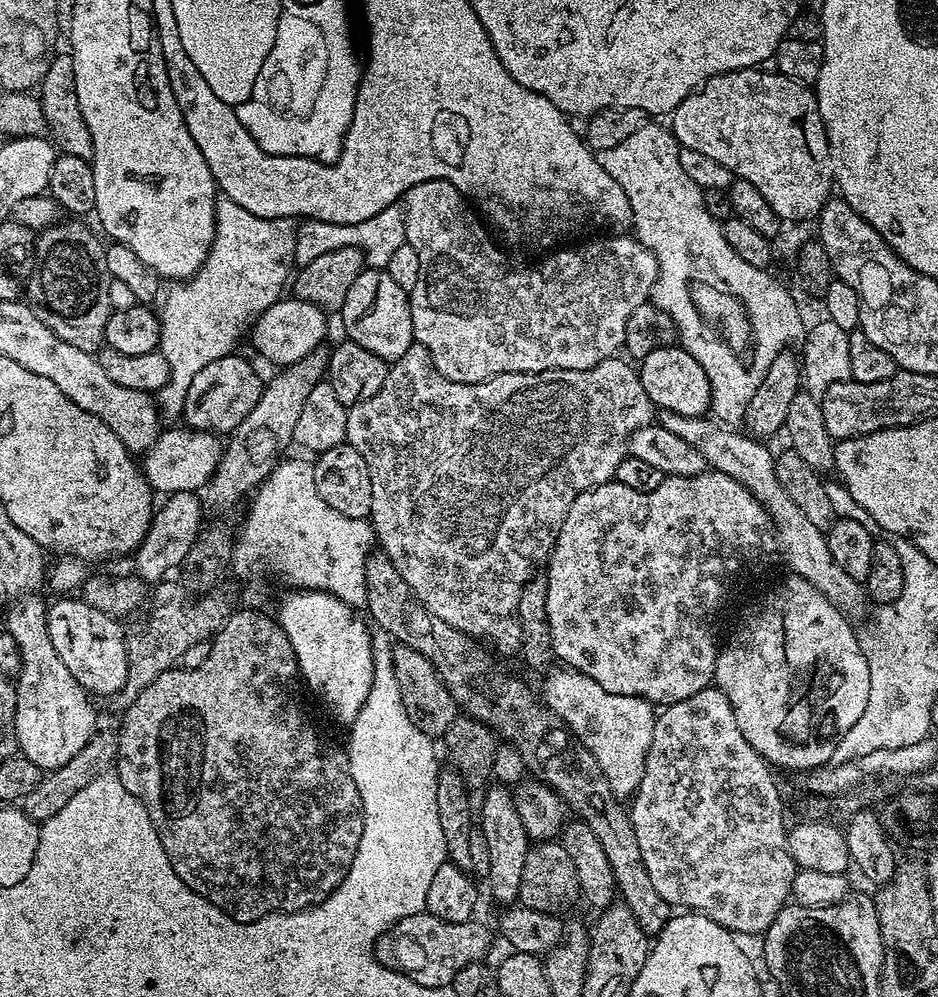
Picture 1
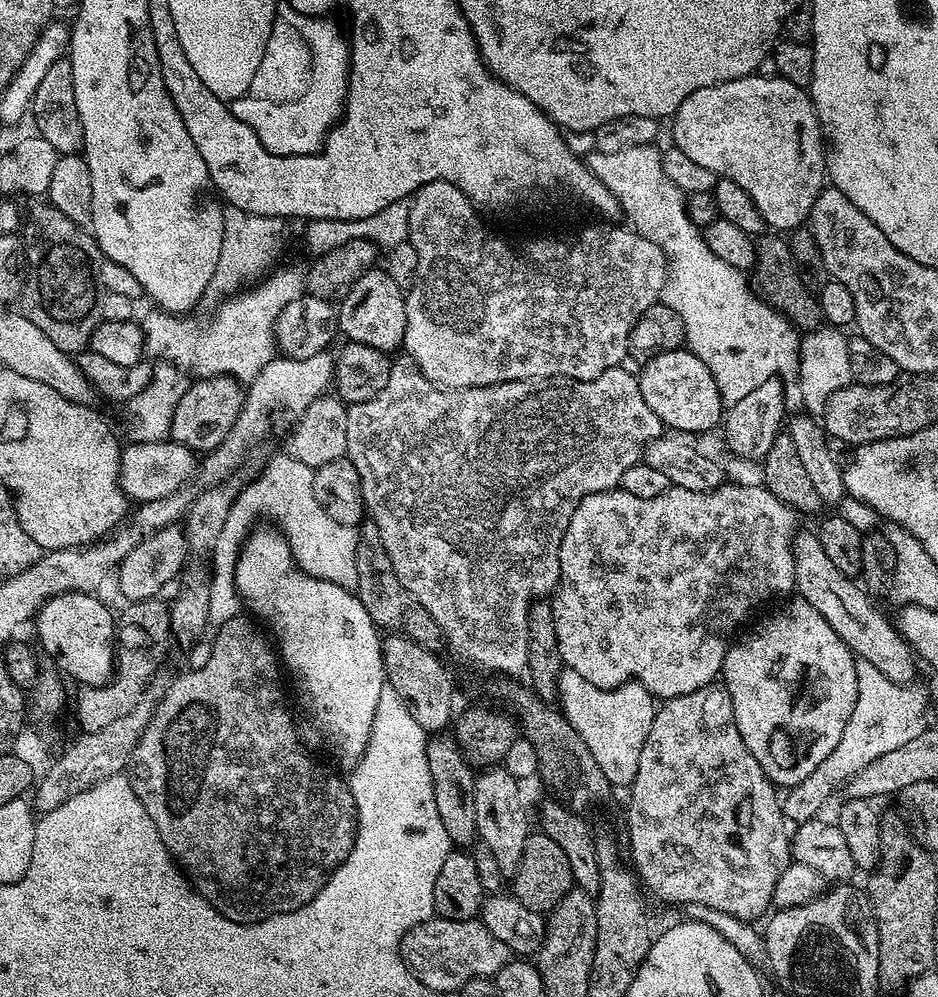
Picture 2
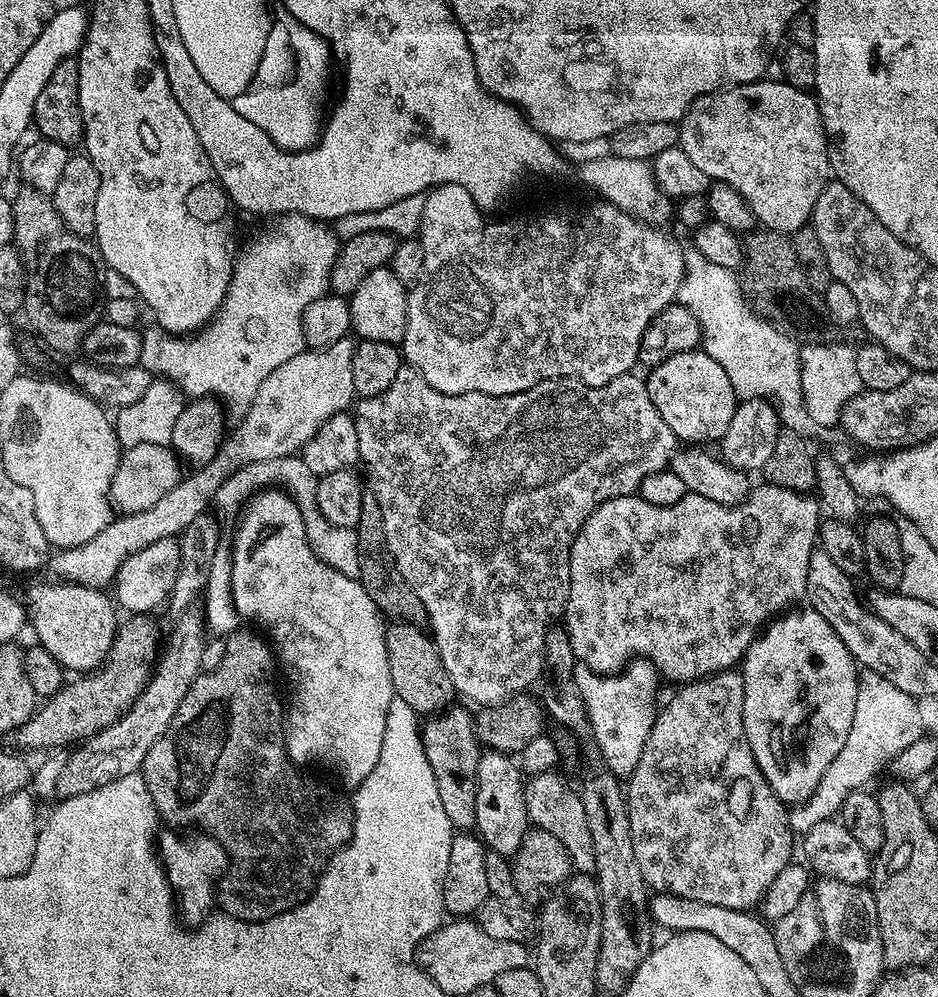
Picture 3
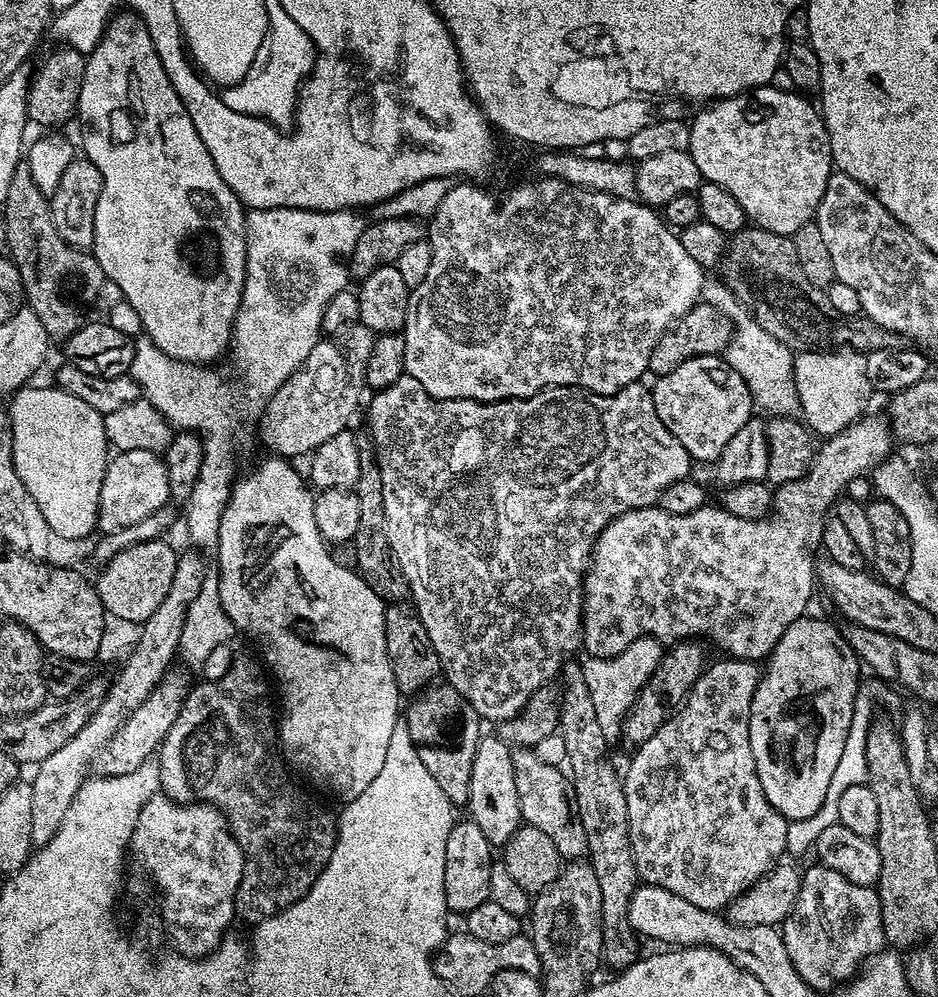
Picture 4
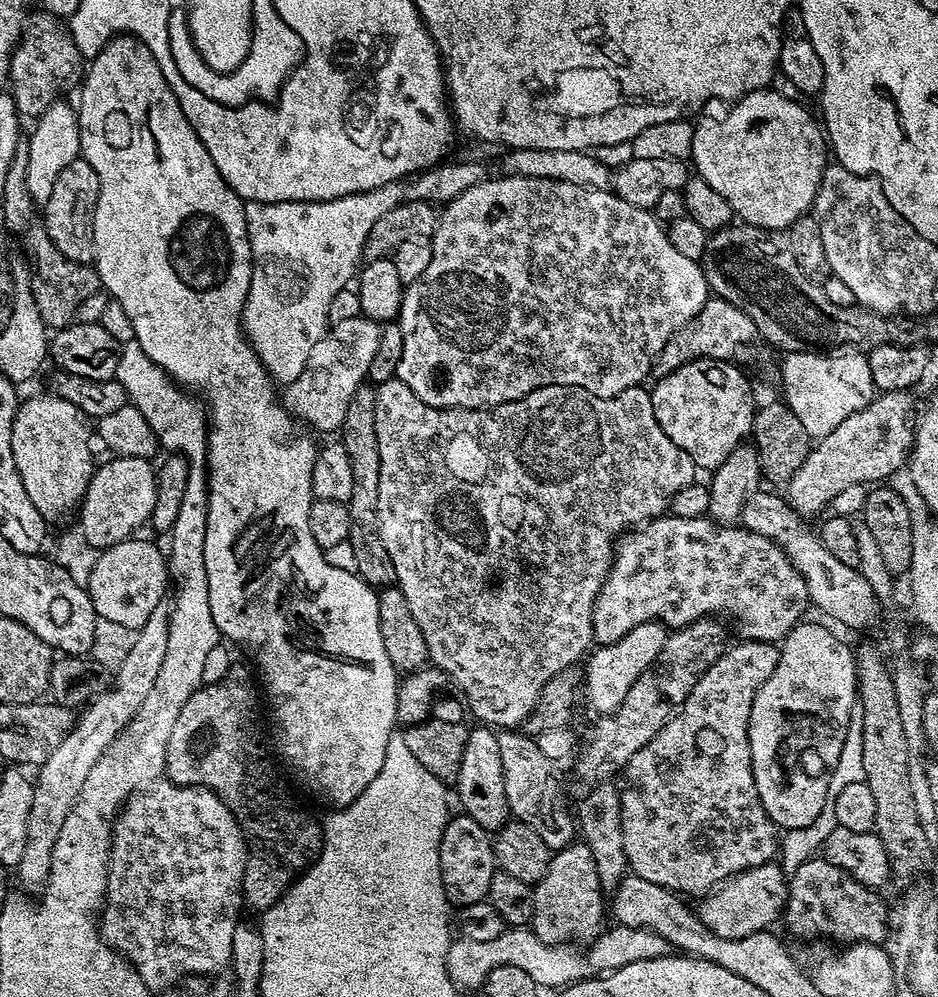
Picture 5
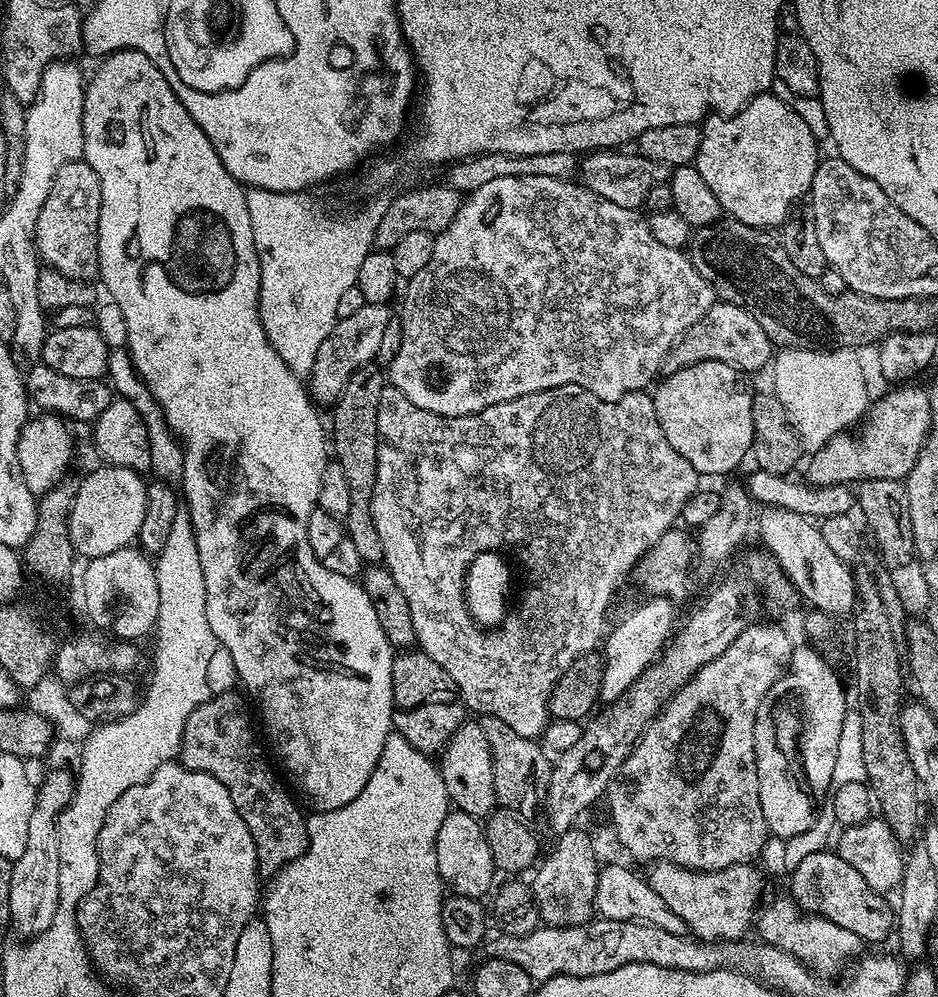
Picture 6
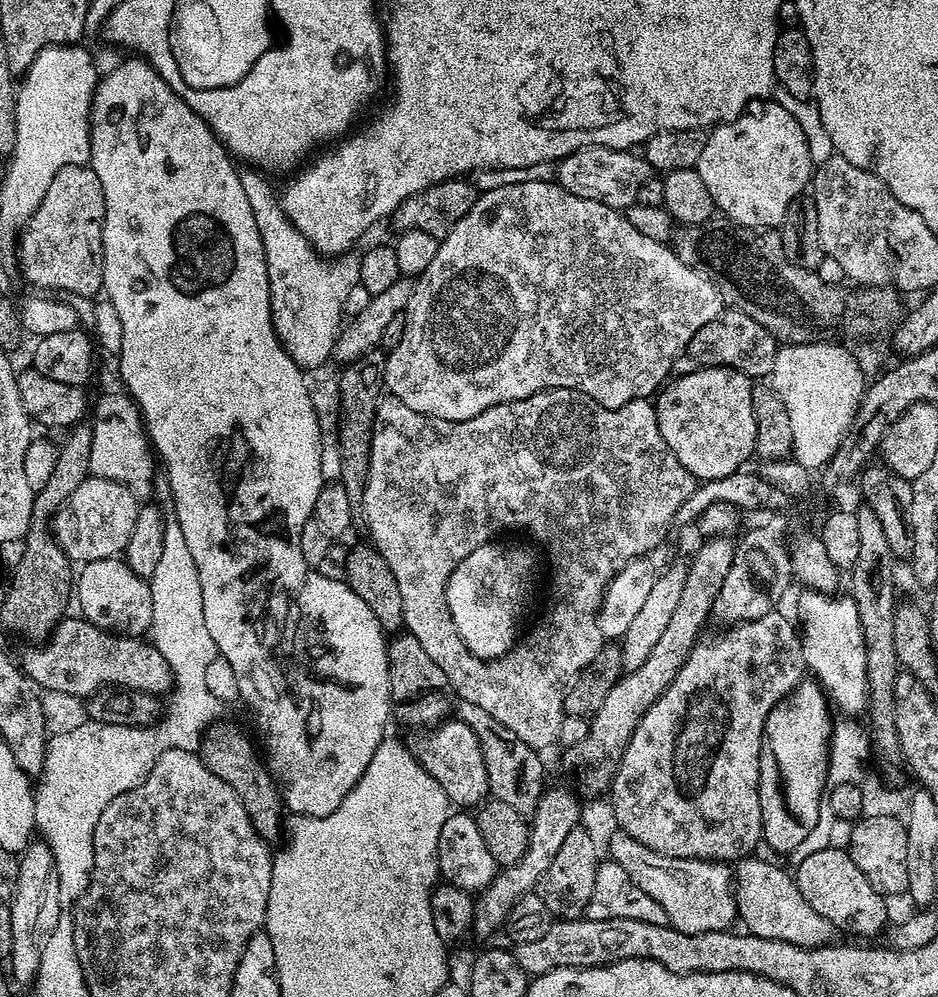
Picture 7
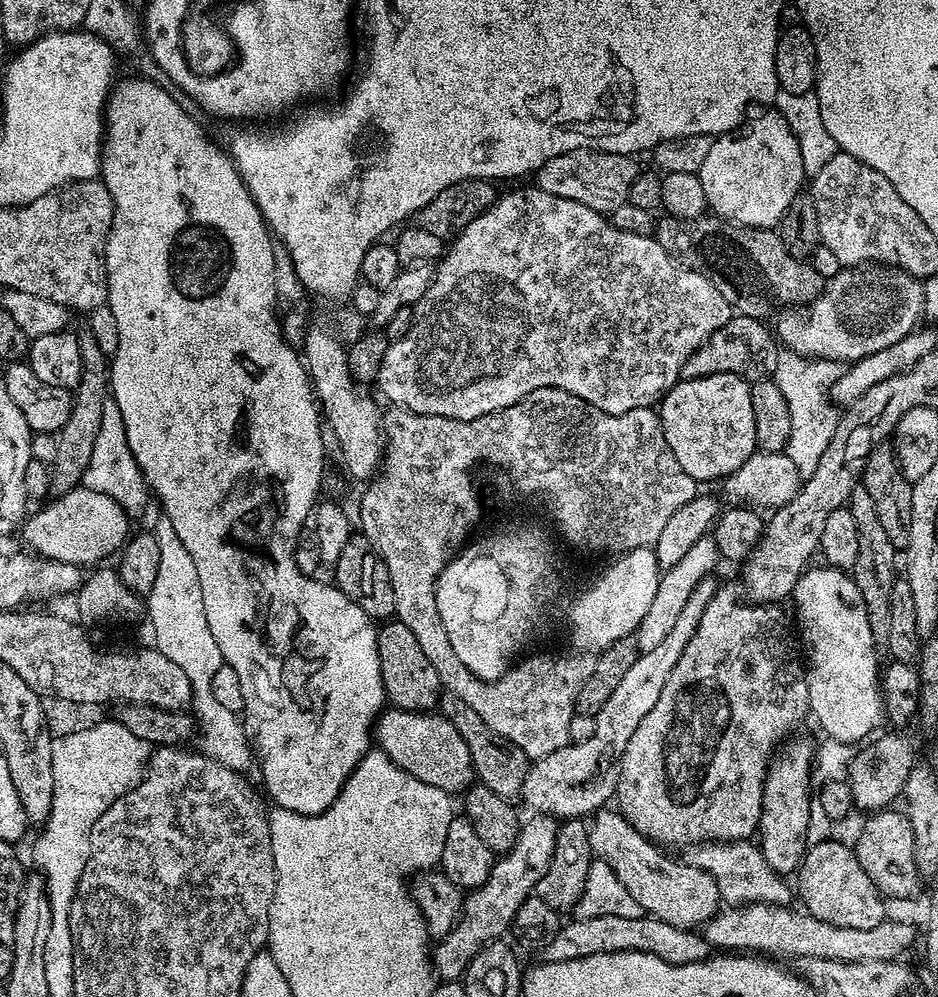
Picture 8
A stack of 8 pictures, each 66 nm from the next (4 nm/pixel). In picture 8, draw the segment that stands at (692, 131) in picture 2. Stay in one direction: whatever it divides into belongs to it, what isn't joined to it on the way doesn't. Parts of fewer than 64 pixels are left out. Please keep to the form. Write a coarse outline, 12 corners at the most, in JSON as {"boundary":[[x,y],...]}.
{"boundary":[[775,110],[715,137],[698,175],[709,209],[772,230],[805,187]]}

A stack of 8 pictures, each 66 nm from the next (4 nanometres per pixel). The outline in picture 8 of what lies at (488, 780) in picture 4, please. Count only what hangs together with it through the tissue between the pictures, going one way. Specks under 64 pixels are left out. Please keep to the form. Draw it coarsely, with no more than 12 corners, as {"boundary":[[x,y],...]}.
{"boundary":[[389,707],[374,736],[406,774],[460,794],[470,750],[431,711]]}

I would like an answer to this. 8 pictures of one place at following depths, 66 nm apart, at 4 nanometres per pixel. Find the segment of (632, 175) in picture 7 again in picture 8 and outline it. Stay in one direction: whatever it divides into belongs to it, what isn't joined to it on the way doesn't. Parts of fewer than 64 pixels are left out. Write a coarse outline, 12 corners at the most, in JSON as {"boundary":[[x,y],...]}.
{"boundary":[[579,148],[550,158],[535,187],[596,212],[628,202],[632,156]]}

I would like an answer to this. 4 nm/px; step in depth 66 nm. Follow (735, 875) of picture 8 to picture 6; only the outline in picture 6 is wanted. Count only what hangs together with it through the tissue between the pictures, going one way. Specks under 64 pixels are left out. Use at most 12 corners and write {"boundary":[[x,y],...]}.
{"boundary":[[776,896],[754,922],[817,976],[843,973],[865,951],[858,934]]}

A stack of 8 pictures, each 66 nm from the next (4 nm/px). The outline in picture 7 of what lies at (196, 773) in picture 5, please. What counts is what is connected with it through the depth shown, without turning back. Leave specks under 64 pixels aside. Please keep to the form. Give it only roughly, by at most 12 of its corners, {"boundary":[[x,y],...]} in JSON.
{"boundary":[[234,725],[208,728],[205,766],[238,794],[257,834],[279,841],[280,789]]}

